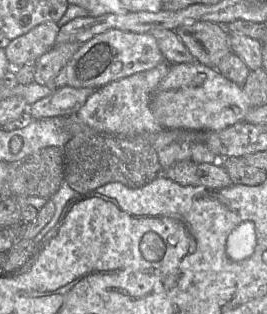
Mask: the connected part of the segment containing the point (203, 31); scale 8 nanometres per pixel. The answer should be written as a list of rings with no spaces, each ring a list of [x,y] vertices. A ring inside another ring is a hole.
[[[200,21],[175,30],[183,44],[198,63],[216,68],[230,52],[230,37],[224,26]]]

